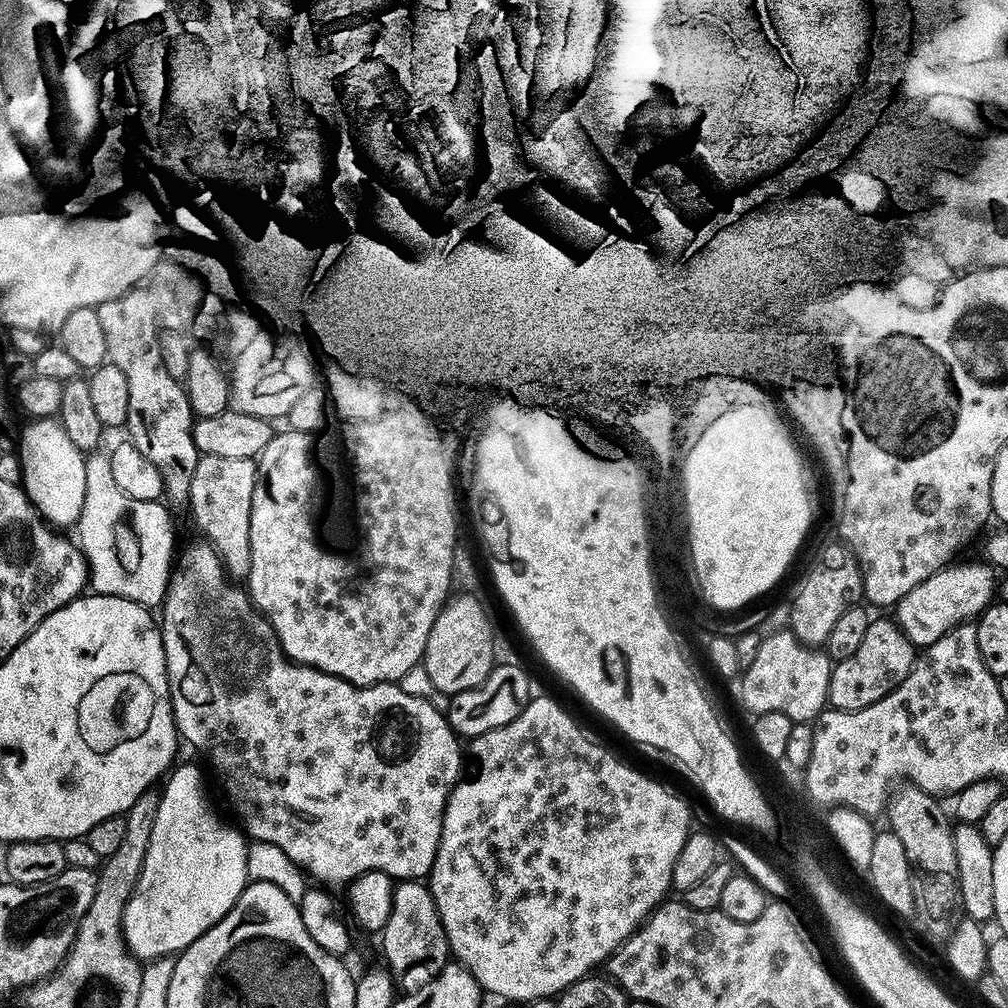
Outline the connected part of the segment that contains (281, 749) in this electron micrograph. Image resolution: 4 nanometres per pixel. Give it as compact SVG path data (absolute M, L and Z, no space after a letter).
M196 538L196 541L186 545L184 553L182 552L183 548L179 553L178 563L168 578L168 589L162 605L164 617L159 617L158 620L160 637L164 643L172 717L179 739L183 743L185 740L190 747L197 748L208 759L209 766L216 771L216 780L220 783L221 790L228 792L228 800L240 819L239 827L253 841L256 839L264 844L273 844L278 851L285 852L298 867L305 868L316 879L313 881L323 882L325 885L347 886L367 872L385 872L393 878L427 877L438 854L444 807L450 798L452 787L462 775L462 744L456 731L448 725L447 715L434 710L430 702L414 698L414 694L406 694L406 690L402 690L399 683L371 684L365 688L357 688L355 684L317 668L295 664L280 649L271 624L256 611L251 596L243 587L235 588L232 585L235 583L224 571L220 555L207 540Z

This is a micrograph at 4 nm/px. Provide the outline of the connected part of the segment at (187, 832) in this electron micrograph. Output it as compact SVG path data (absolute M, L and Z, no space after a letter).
M179 764L171 769L170 775L163 781L165 784L160 792L154 831L150 834L150 846L146 846L146 862L138 874L138 882L124 911L124 940L133 956L141 962L172 958L183 952L229 912L250 880L249 841L245 833L236 826L227 828L212 813L204 797L204 780L199 770L192 764Z

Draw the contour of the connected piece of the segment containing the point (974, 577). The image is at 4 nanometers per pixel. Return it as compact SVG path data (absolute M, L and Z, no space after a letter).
M953 562L947 568L938 570L926 578L926 582L918 582L910 594L906 594L894 605L894 619L900 629L910 638L917 649L929 648L942 634L960 624L975 621L980 613L993 603L998 592L998 576L992 564L960 564Z

